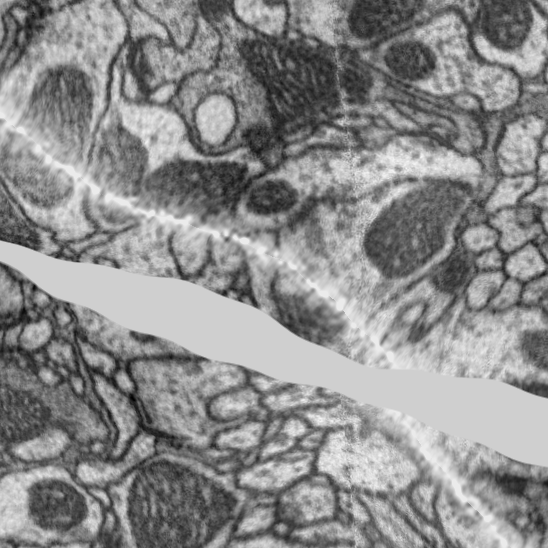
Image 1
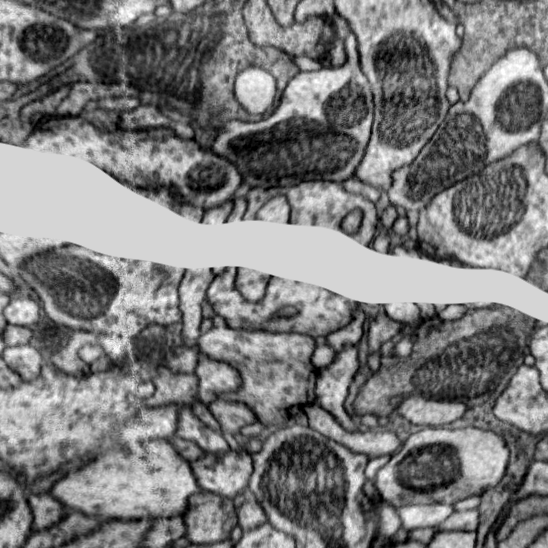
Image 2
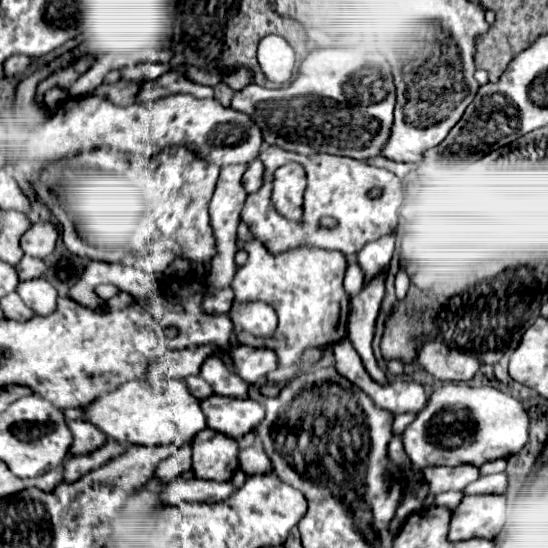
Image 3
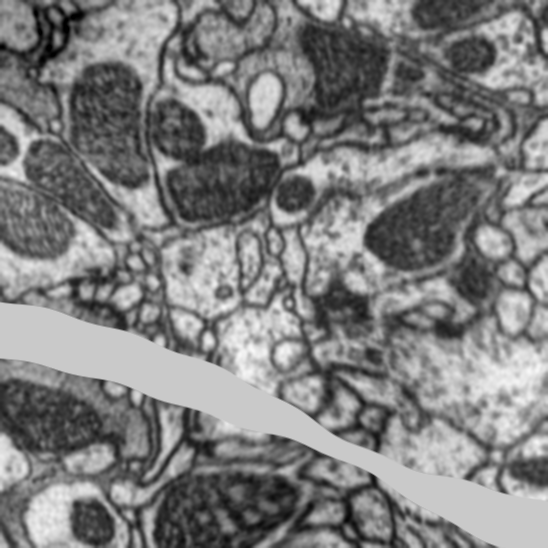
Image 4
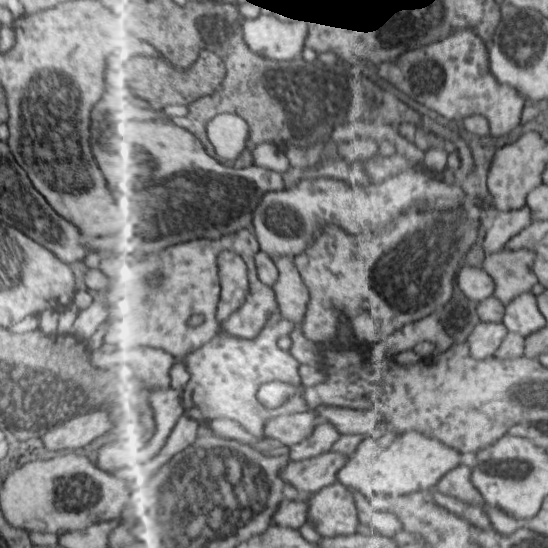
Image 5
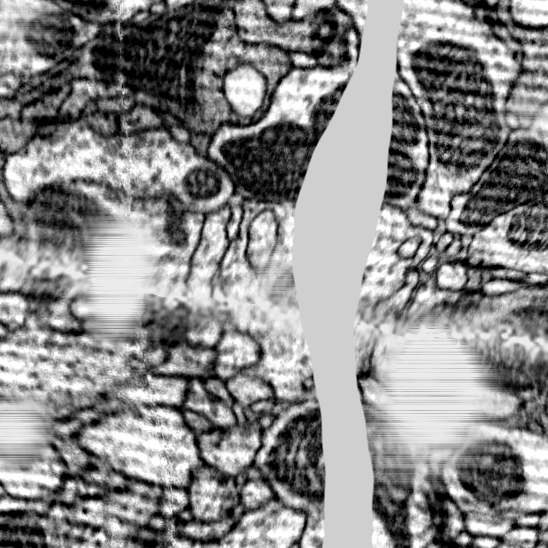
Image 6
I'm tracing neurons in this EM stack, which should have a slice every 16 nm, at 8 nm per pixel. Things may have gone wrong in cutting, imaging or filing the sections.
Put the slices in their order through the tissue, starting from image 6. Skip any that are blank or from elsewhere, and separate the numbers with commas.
6, 2, 1, 3, 4, 5

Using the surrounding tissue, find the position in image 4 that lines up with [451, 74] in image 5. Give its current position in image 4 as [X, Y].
[500, 52]

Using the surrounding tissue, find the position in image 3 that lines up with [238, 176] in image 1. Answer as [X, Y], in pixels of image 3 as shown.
[257, 111]

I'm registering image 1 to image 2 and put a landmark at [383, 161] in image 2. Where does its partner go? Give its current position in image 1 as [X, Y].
[65, 219]

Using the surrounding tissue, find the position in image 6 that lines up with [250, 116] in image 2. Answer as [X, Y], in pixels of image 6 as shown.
[240, 118]

